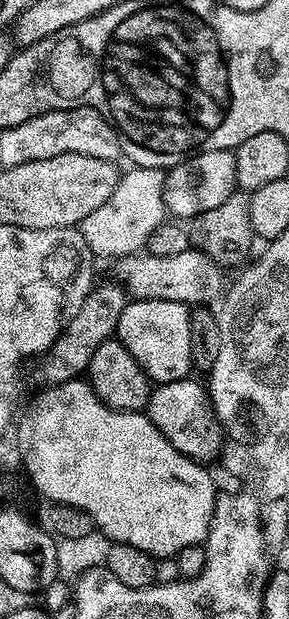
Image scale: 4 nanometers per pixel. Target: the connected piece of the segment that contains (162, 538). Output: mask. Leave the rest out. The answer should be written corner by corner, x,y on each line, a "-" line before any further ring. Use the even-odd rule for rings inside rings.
79,381
66,383
65,385
61,385
59,389
53,389
49,393
45,393
40,399
34,400
30,406
31,408
27,411
27,420
23,423
24,460
22,459
22,462
25,464
27,470
30,471
31,476
37,481
39,488
43,490
44,496
71,501
77,505
81,505
85,509
89,509
89,513
95,522
95,527
98,530
103,530
108,535
108,540
111,543
137,545
137,549
145,549
145,553
153,553
153,557
157,560
173,559
185,549
206,544
207,534
211,532
211,526
215,520
217,501
219,500
220,480
217,478
212,464
210,467
204,458
190,455
188,451
177,449
177,445
173,445
165,436
157,433
157,429
153,429
153,425
142,413
110,411
101,405
97,405
94,396

